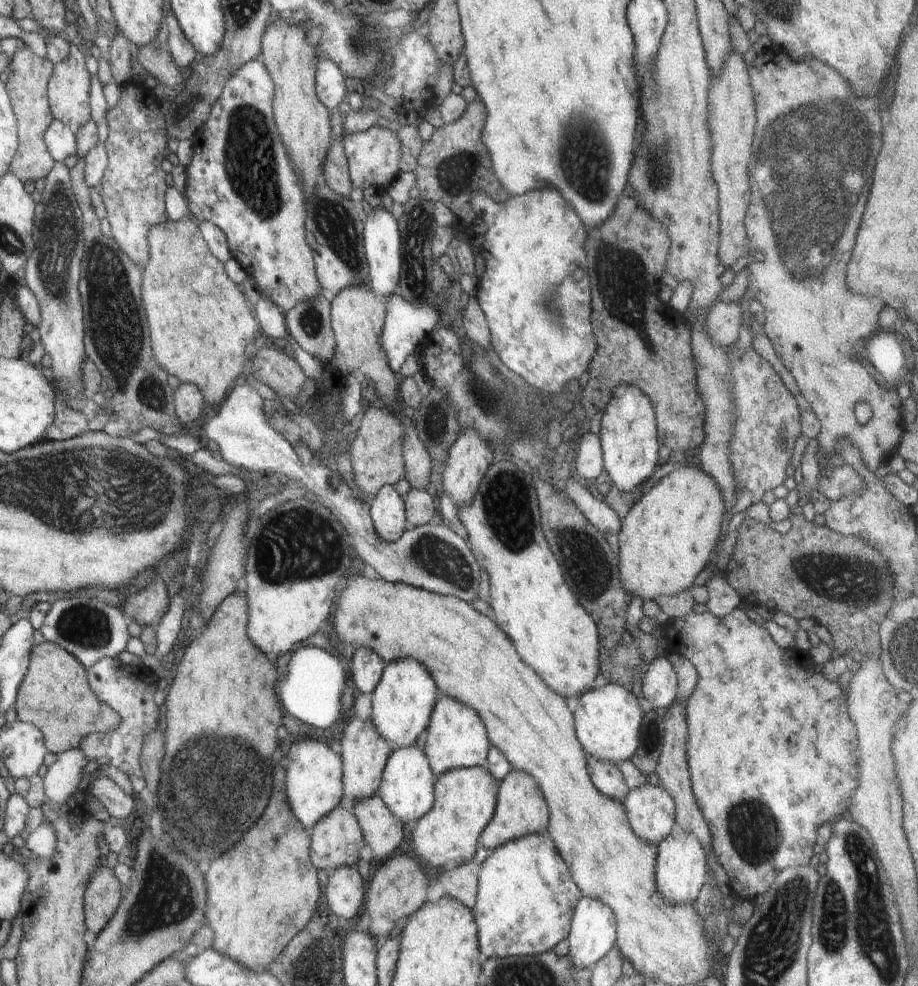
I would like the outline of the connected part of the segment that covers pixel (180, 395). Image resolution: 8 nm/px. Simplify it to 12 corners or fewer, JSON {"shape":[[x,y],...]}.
{"shape":[[182,383],[173,397],[175,414],[189,427],[208,414],[200,390]]}

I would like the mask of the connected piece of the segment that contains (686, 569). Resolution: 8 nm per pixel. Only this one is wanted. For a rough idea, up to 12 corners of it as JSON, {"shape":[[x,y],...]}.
{"shape":[[678,468],[621,521],[619,574],[643,600],[715,557],[725,502]]}

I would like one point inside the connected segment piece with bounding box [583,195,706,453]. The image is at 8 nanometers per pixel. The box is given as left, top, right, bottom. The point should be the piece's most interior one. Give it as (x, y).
(643, 342)

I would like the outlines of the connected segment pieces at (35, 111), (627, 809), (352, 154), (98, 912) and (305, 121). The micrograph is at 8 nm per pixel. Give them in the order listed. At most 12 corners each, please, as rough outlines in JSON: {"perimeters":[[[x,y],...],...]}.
{"perimeters":[[[25,46],[5,78],[20,116],[11,174],[28,184],[55,167],[48,58]],[[660,786],[630,789],[623,811],[635,836],[652,845],[676,825]],[[381,126],[340,138],[354,188],[386,192],[400,142]],[[108,865],[88,884],[88,930],[98,936],[121,901]],[[283,18],[260,60],[274,125],[306,194],[336,140],[315,49]]]}

